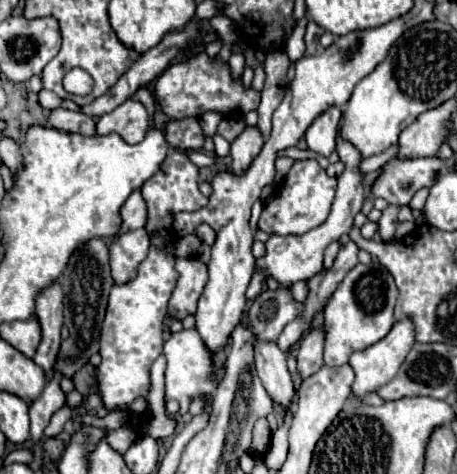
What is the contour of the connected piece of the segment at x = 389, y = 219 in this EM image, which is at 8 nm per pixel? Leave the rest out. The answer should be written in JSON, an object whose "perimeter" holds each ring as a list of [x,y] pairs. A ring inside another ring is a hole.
{"perimeter":[[[386,207],[386,209],[382,211],[382,217],[380,217],[380,221],[378,221],[378,235],[380,235],[382,241],[394,239],[396,225],[398,225],[396,213],[398,213],[398,207]]]}

